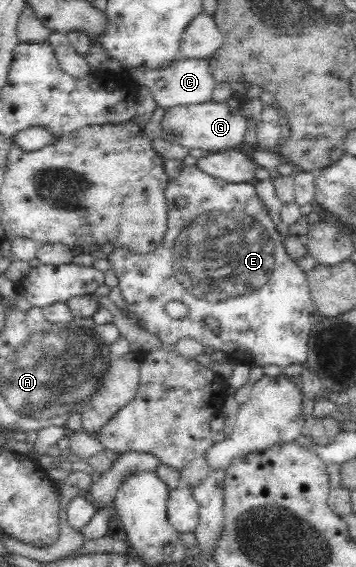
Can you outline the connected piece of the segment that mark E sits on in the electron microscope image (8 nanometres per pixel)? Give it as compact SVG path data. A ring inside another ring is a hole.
M184 166L180 175L176 179L170 179L167 186L164 186L163 194L167 208L166 229L152 251L146 253L132 252L120 244L116 244L112 251L106 254L106 261L110 264L110 271L114 272L118 279L118 287L128 310L138 314L142 320L142 328L150 331L164 343L176 344L182 337L191 337L200 341L204 346L214 347L216 351L222 351L229 359L235 363L260 365L279 365L286 367L292 363L304 362L307 356L307 339L310 328L314 323L319 322L323 317L318 313L313 302L307 272L299 265L297 260L290 257L285 250L282 234L276 229L270 215L266 212L260 198L254 191L254 185L245 183L227 183L220 179L215 179L200 171L196 166ZM170 301L182 301L186 304L189 313L188 317L174 319L165 313L165 305Z

